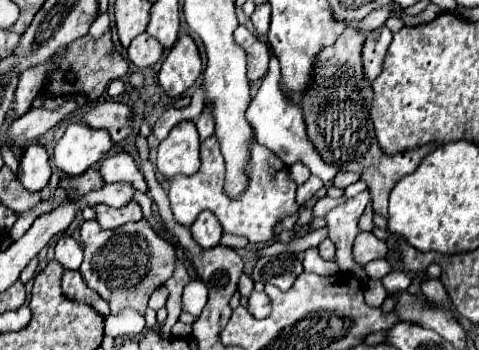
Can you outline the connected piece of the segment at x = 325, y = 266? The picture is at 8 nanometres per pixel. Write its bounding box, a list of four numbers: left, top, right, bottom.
[303,248,338,275]

